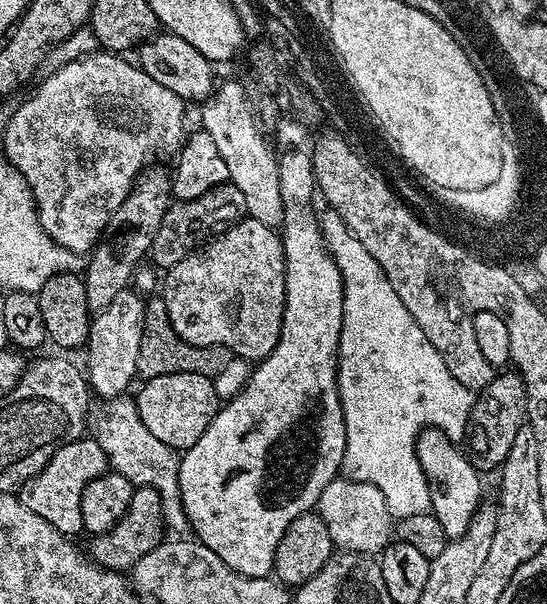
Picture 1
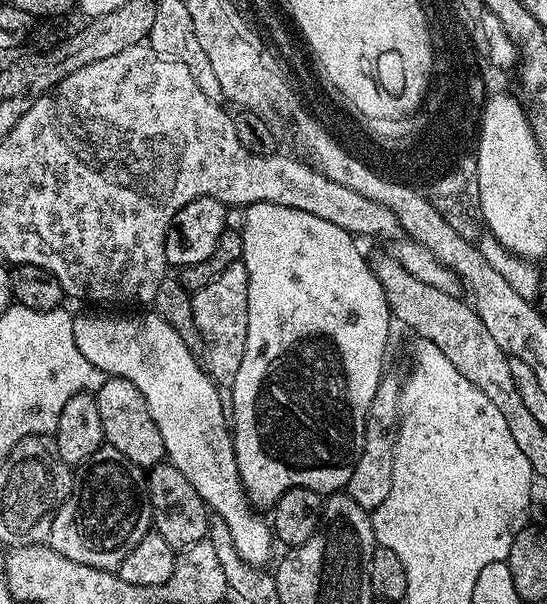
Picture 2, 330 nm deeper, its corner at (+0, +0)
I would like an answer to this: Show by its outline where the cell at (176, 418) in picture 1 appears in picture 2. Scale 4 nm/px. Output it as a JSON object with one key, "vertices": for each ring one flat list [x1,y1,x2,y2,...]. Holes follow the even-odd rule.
{"vertices":[[120,376,107,377,94,395,107,447,118,450,118,454,130,458,130,462,142,470,150,469,165,459,162,434,158,434,158,426,154,426,154,418,150,418,148,403,132,382]]}

